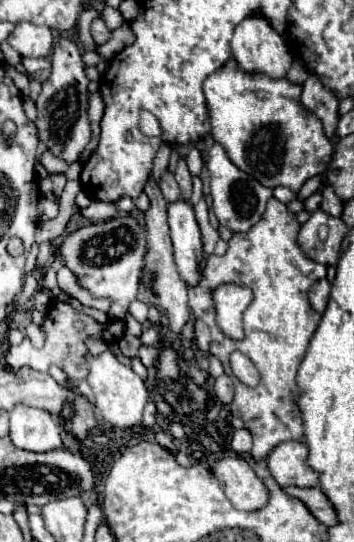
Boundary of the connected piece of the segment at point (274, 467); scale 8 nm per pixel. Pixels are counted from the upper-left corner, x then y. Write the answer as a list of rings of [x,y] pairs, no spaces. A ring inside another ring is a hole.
[[[280,442],[268,456],[268,468],[276,482],[284,486],[314,488],[318,486],[318,474],[310,470],[304,462],[308,448],[302,442]]]

